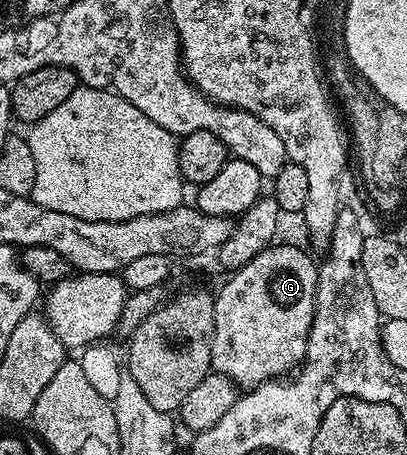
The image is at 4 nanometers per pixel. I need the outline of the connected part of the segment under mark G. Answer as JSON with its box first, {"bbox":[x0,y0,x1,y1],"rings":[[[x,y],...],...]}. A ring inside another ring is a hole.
{"bbox":[212,243,318,391],"rings":[[[273,243],[264,249],[246,267],[235,270],[220,293],[215,294],[214,343],[212,368],[228,377],[233,385],[247,391],[269,379],[280,379],[291,374],[304,360],[312,320],[316,314],[316,284],[318,265],[307,248]]]}

